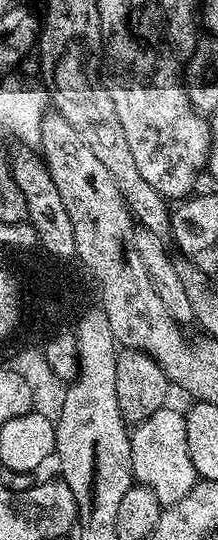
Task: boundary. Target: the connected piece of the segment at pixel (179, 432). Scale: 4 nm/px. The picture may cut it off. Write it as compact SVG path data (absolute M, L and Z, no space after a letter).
M172 406L160 408L136 425L132 429L129 445L134 481L151 489L162 506L177 504L196 486L199 477L187 446L185 418Z

